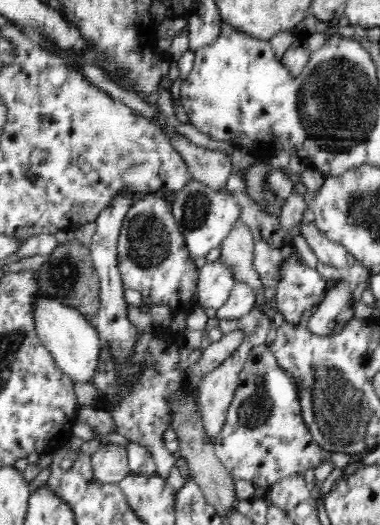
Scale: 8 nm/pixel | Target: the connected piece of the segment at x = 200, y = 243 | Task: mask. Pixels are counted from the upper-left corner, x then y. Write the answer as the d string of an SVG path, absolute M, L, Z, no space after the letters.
M190 179L175 191L171 209L194 260L200 256L206 257L212 248L225 240L232 232L233 226L240 221L240 194L229 190L225 184L226 182L220 187L210 187L198 179Z

